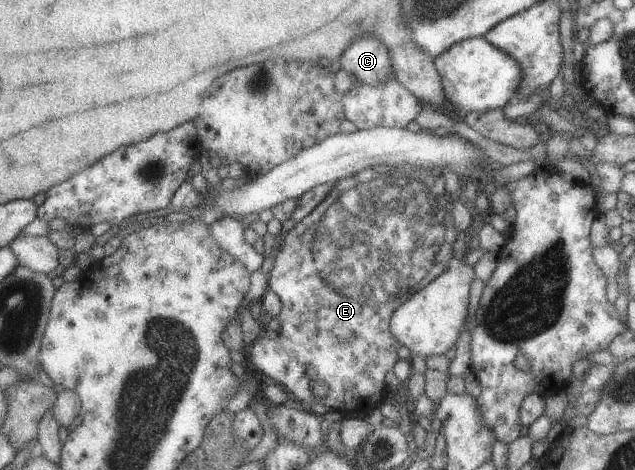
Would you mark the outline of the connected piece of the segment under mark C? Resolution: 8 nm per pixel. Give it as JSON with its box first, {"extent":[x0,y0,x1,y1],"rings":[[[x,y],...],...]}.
{"extent":[338,36,393,86],"rings":[[[373,36],[354,38],[338,62],[340,69],[355,82],[370,86],[383,82],[393,73],[387,48]]]}

